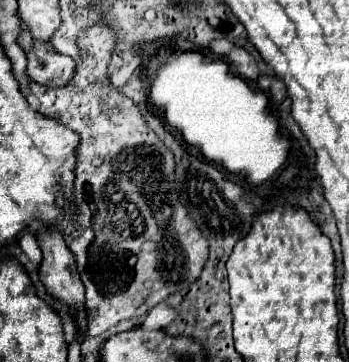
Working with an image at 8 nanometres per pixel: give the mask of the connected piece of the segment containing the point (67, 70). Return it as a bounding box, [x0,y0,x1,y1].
[16,25,74,87]

